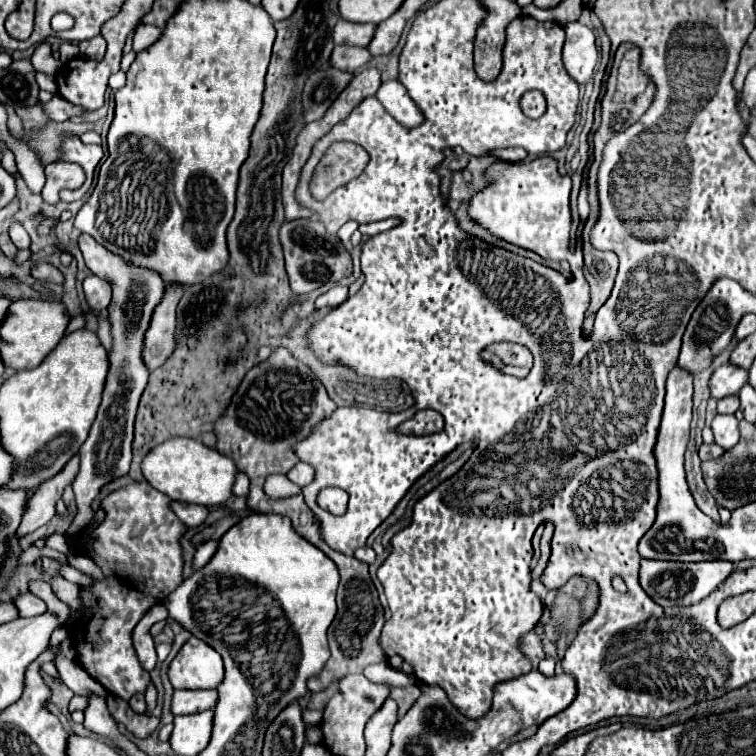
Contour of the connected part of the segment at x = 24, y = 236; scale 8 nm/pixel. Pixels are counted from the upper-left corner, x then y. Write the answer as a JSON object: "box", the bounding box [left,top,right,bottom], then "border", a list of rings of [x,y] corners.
{"box":[10,221,30,249],"border":[[[14,221],[14,223],[10,225],[10,239],[12,239],[12,243],[14,243],[18,249],[30,247],[30,237],[28,237],[28,233],[24,231],[22,223],[18,223],[18,221]]]}

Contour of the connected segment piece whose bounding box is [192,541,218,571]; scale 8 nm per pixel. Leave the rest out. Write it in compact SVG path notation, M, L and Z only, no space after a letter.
M208 541L208 543L202 543L198 549L196 549L196 553L194 553L194 559L192 559L192 569L194 571L198 571L198 569L202 569L210 559L212 559L212 555L216 553L216 547L218 547L218 541Z

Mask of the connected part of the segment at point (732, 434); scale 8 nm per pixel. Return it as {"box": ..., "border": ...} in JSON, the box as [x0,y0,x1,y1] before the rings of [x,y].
{"box":[712,415,740,449],"border":[[[716,415],[712,421],[712,431],[714,431],[714,439],[720,447],[730,449],[738,443],[740,435],[738,435],[738,421],[734,415]]]}

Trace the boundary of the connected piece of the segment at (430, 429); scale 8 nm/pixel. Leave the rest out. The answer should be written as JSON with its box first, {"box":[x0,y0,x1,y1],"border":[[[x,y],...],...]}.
{"box":[398,409,444,435],"border":[[[422,409],[412,419],[398,425],[398,433],[406,435],[430,435],[444,429],[444,417],[434,409]]]}

